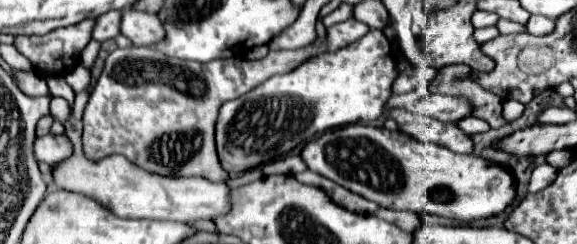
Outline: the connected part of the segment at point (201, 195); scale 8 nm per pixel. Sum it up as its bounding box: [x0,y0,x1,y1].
[52,151,230,221]

